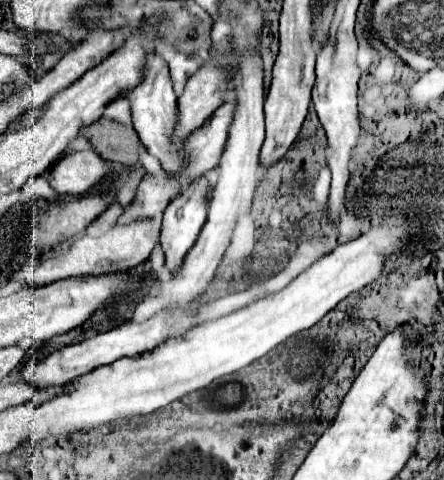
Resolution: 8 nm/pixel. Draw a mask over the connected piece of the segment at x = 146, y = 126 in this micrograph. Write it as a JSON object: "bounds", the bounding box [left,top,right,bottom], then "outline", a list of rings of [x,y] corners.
{"bounds":[129,51,185,173],"outline":[[[153,51],[153,57],[149,57],[149,65],[145,65],[145,77],[141,79],[141,85],[129,93],[131,103],[131,115],[135,131],[141,139],[141,143],[147,147],[151,155],[155,155],[161,161],[161,167],[169,173],[179,173],[185,167],[185,155],[183,155],[183,143],[173,143],[171,133],[177,123],[177,95],[171,87],[169,69],[167,63]]]}

